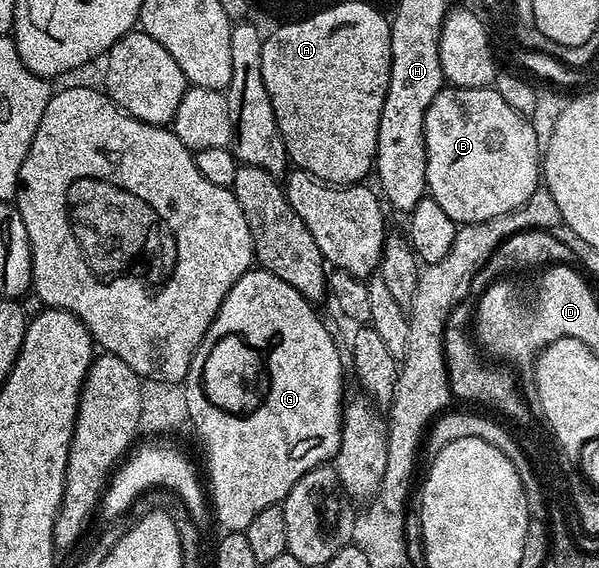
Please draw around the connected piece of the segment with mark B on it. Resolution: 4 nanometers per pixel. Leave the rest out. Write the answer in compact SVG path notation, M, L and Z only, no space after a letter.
M444 87L436 95L426 112L426 187L429 196L433 197L436 203L448 214L448 219L452 219L459 226L480 223L488 219L496 219L500 215L508 215L514 209L519 209L527 199L540 189L540 141L538 145L538 133L534 130L535 122L531 118L520 115L520 111L512 111L504 99L493 89L456 89Z

